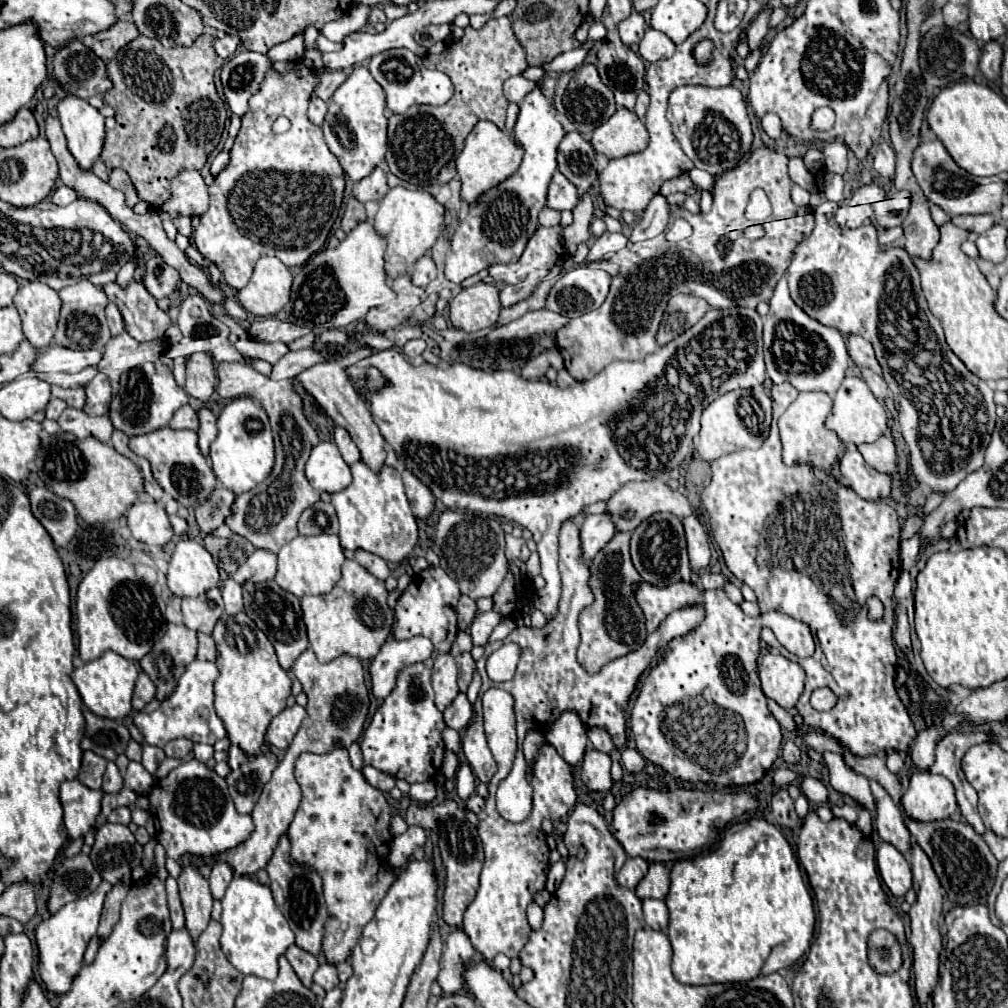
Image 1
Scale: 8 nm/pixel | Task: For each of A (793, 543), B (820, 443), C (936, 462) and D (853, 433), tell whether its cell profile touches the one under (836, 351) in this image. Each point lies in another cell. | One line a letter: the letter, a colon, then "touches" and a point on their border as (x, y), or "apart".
A: touches (788, 382)
B: touches (816, 390)
C: touches (806, 312)
D: touches (840, 384)

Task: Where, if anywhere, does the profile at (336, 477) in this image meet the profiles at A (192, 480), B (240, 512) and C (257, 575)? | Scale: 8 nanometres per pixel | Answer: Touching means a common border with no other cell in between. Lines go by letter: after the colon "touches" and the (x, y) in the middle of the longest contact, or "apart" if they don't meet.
A: apart
B: touches (304, 470)
C: apart

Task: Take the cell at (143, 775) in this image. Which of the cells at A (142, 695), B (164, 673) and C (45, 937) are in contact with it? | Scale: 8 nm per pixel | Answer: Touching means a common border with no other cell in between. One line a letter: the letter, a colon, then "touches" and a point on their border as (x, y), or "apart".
A: apart
B: apart
C: apart

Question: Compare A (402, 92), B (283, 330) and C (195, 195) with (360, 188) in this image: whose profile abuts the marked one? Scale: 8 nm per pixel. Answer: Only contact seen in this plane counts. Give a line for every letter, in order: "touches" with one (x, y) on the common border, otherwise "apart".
A: apart
B: apart
C: apart

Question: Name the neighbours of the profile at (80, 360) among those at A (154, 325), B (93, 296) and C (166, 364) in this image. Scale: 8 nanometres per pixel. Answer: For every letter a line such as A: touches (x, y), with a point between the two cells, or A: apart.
A: apart
B: touches (77, 349)
C: touches (100, 359)

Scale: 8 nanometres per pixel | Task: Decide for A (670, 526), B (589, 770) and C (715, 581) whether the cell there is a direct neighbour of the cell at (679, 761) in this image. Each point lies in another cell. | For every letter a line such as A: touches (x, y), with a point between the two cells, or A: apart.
A: touches (665, 586)
B: apart
C: touches (705, 590)

